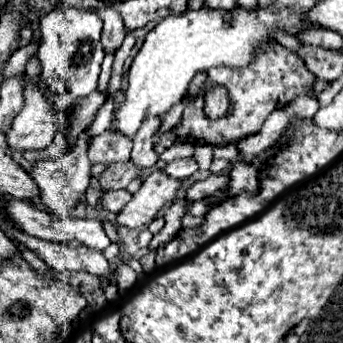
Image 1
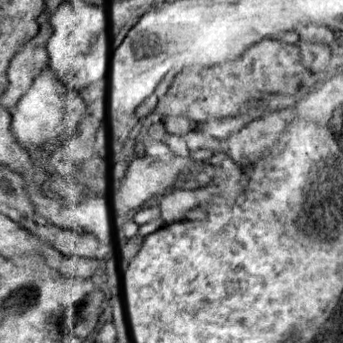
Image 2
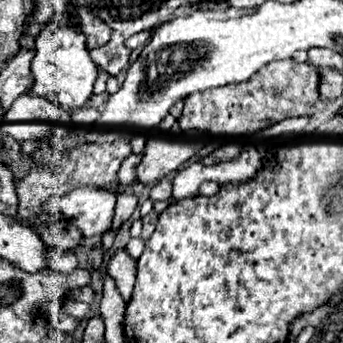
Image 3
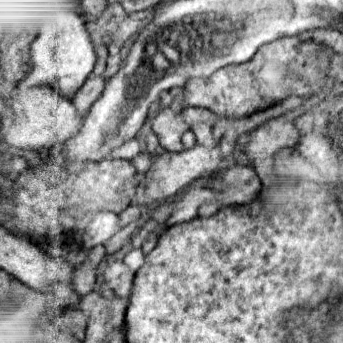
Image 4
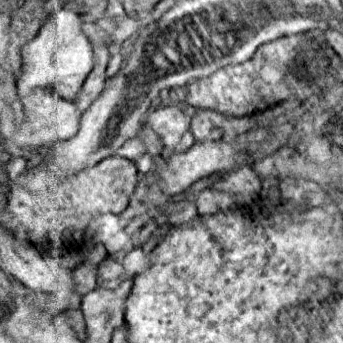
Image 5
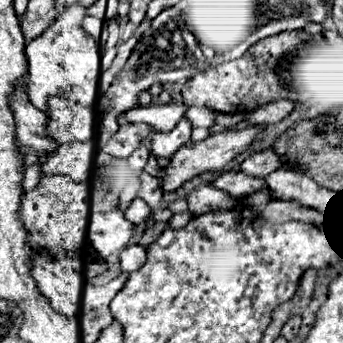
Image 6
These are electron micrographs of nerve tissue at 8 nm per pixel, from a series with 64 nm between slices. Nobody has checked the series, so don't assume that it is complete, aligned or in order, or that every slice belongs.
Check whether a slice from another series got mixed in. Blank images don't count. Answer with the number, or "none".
none

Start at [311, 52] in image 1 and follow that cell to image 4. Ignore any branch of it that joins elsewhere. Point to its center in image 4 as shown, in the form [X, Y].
[342, 68]

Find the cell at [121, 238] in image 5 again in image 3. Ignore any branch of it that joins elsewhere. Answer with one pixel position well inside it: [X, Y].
[93, 211]

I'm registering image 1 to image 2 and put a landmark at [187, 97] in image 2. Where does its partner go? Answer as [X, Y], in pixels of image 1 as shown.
[213, 111]

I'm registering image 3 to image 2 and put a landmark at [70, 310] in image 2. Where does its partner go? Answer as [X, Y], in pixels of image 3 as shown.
[56, 303]

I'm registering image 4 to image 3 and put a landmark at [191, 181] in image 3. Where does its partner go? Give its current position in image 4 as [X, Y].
[190, 204]

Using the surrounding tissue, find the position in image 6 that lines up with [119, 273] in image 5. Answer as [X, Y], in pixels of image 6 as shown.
[108, 271]

